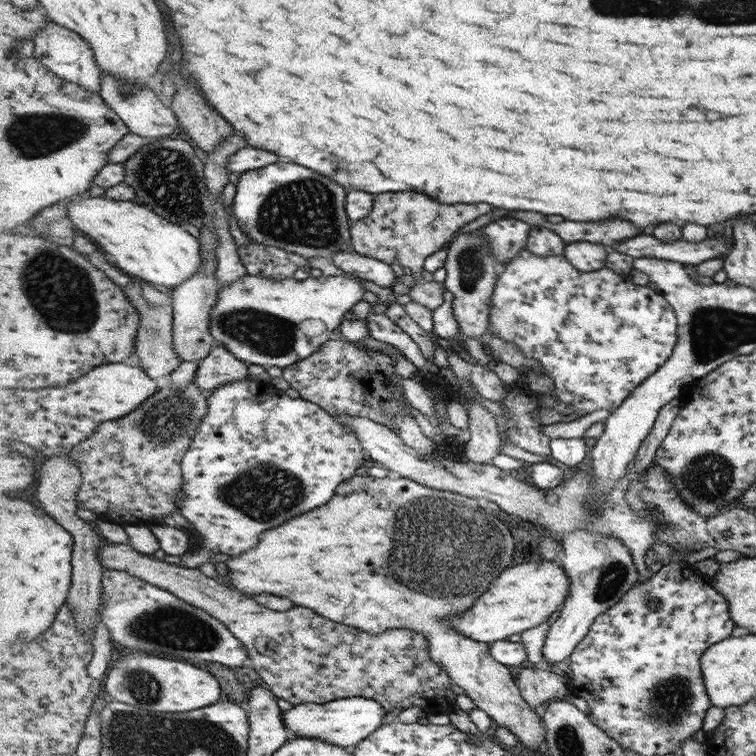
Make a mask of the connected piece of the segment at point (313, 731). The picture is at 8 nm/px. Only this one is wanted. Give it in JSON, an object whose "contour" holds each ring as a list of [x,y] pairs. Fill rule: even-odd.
{"contour":[[[350,697],[327,702],[326,704],[294,705],[292,709],[283,711],[283,723],[290,736],[322,739],[338,746],[356,746],[370,737],[386,718],[387,710],[373,698]]]}

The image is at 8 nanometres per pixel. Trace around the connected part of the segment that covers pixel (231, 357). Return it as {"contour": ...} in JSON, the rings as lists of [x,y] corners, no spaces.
{"contour":[[[220,342],[216,343],[211,355],[200,363],[195,382],[204,391],[214,392],[249,376],[247,362]]]}

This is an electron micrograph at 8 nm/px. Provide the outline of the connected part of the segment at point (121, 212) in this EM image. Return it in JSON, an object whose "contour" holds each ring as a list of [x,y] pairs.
{"contour":[[[81,196],[75,198],[69,206],[69,216],[76,223],[77,228],[91,240],[98,240],[102,244],[102,249],[114,256],[112,262],[116,262],[122,270],[138,278],[144,278],[144,281],[148,280],[149,283],[157,284],[162,289],[172,291],[182,286],[187,280],[197,276],[199,270],[205,266],[200,239],[190,234],[183,226],[172,222],[169,218],[164,218],[136,200],[118,200],[107,196],[93,196],[92,198]]]}

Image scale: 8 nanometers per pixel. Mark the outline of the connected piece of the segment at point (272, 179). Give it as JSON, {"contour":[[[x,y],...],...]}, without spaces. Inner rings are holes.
{"contour":[[[279,160],[262,168],[248,170],[241,175],[237,185],[237,194],[233,203],[233,212],[242,232],[258,244],[265,244],[294,253],[304,258],[329,258],[342,251],[347,242],[351,242],[352,222],[344,212],[346,192],[340,183],[334,182],[322,174],[305,166]]]}

